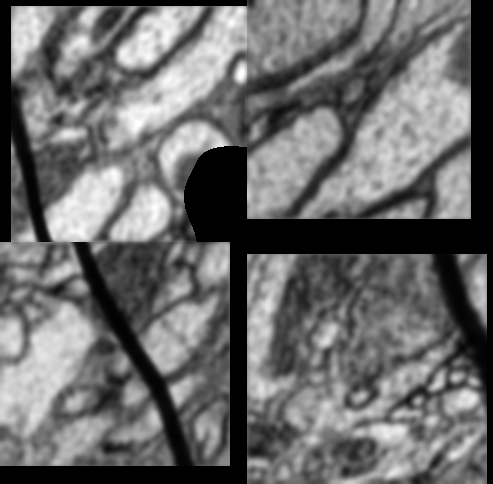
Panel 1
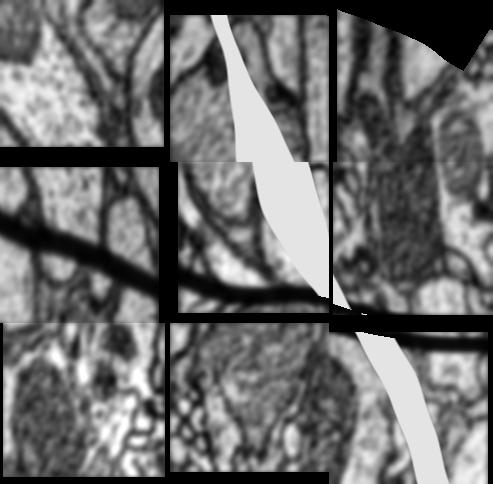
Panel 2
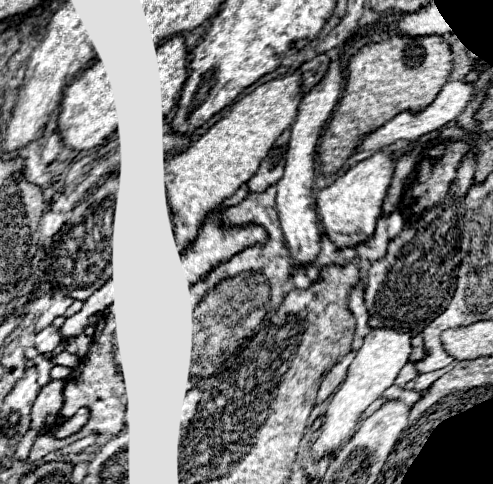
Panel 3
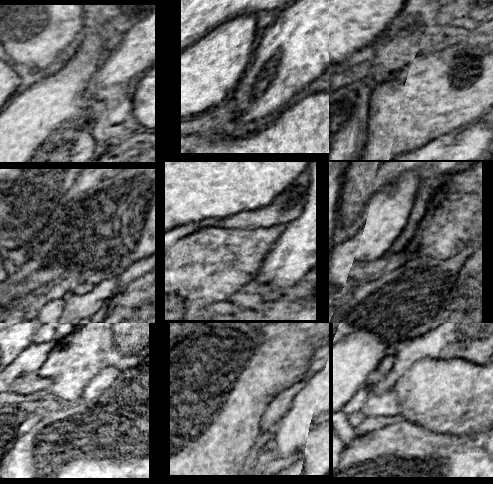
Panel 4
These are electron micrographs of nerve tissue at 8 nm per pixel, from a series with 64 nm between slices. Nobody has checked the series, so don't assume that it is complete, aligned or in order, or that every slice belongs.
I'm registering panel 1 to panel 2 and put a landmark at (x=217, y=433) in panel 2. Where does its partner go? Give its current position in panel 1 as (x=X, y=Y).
(x=409, y=382)

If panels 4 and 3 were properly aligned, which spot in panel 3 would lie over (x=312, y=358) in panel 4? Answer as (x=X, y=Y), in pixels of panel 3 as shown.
(x=356, y=327)

